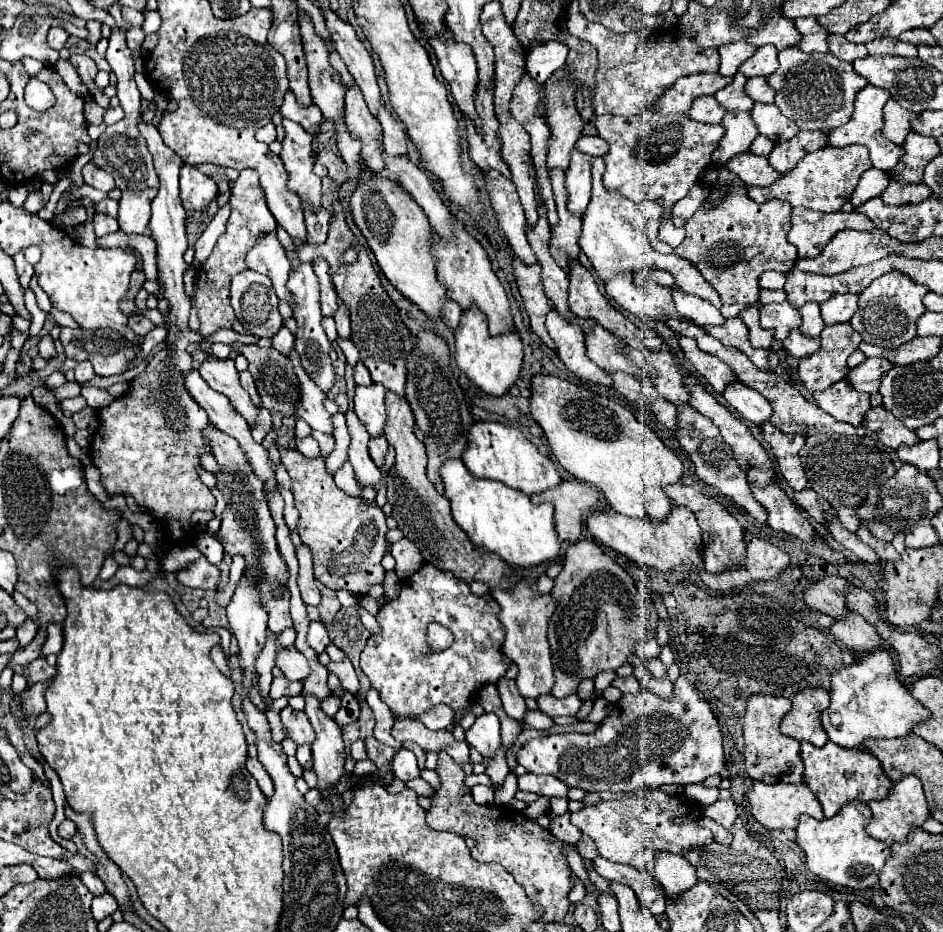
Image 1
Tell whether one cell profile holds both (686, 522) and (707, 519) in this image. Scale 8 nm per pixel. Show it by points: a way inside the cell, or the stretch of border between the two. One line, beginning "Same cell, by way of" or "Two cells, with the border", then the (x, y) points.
Two cells, with the border (673, 504), (680, 504), (681, 506), (689, 507), (689, 510), (692, 510), (693, 514), (696, 516), (698, 525), (701, 529), (704, 550), (702, 567)

